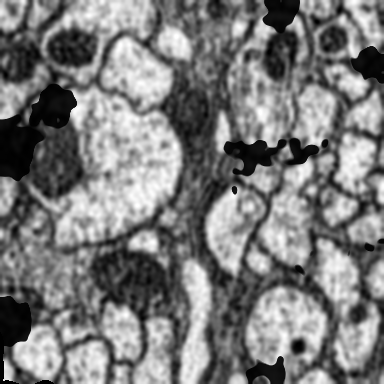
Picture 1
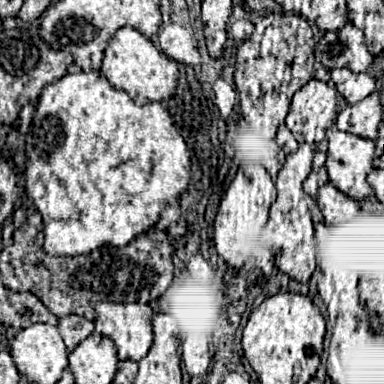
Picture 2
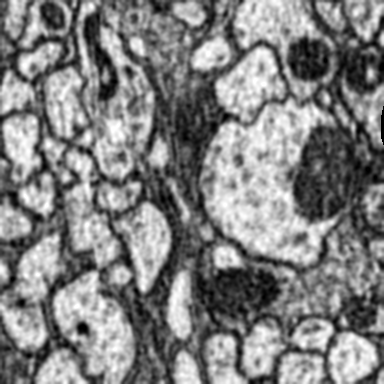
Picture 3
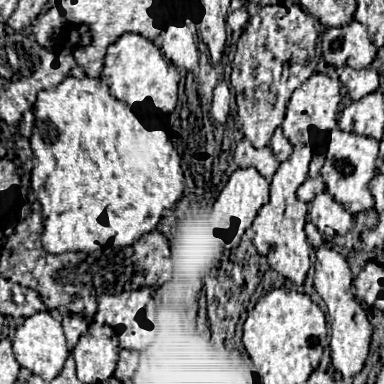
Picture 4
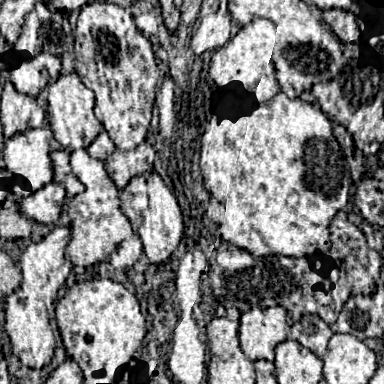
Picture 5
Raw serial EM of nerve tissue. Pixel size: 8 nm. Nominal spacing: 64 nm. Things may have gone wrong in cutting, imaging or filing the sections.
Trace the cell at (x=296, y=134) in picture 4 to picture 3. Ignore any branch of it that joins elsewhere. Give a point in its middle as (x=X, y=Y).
(x=61, y=90)

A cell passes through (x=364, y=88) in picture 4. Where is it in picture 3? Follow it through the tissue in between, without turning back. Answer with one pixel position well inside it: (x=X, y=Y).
(x=30, y=65)

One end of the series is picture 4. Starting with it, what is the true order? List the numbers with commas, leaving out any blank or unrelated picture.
4, 2, 5, 1, 3

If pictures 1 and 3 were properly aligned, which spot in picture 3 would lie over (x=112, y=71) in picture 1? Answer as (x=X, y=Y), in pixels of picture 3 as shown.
(x=273, y=80)

